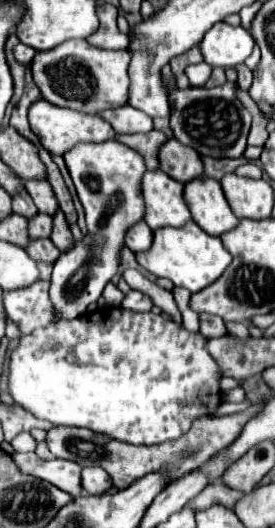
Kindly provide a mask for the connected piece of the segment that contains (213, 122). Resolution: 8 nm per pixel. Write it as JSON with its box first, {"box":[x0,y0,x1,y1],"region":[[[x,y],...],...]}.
{"box":[163,77,251,159],"region":[[[165,77],[163,85],[167,87],[171,101],[171,131],[173,137],[193,147],[199,155],[223,159],[223,157],[241,157],[247,147],[247,135],[251,127],[251,113],[237,97],[237,85],[227,81],[219,87],[187,87],[169,89],[169,81]]]}

